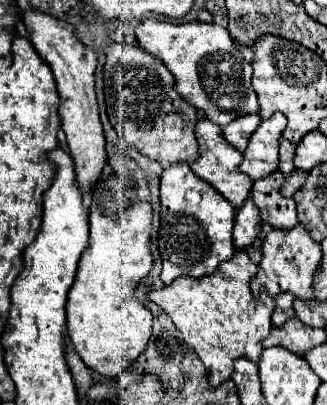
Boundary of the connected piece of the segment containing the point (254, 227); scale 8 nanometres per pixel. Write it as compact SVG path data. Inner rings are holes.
M250 198L246 204L236 212L236 222L234 222L234 248L242 250L248 248L256 242L258 234L262 232L262 218L254 202Z

